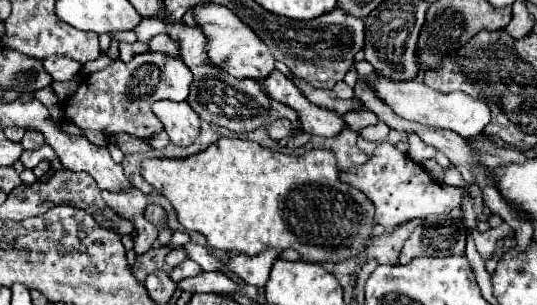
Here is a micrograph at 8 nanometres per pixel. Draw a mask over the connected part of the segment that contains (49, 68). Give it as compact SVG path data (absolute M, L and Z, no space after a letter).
M55 55L49 59L43 59L43 67L53 77L53 81L69 81L79 73L81 63L69 59L69 57L57 57Z

